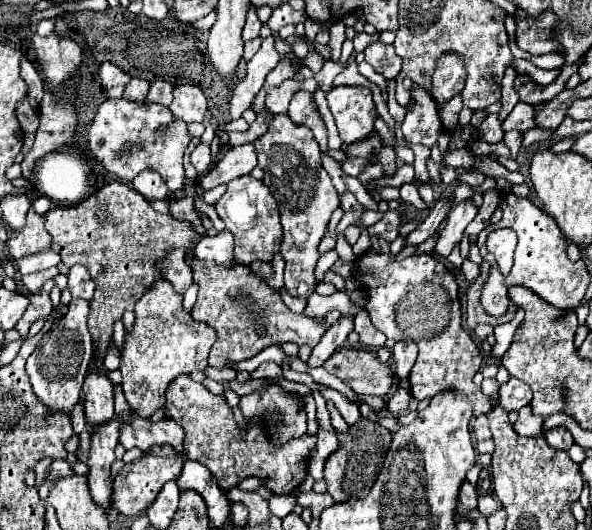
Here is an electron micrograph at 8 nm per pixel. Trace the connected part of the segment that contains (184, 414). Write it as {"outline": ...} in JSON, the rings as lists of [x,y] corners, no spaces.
{"outline":[[[180,375],[178,379],[174,379],[174,383],[170,383],[170,387],[166,391],[164,415],[174,419],[184,429],[184,433],[186,433],[186,455],[190,455],[190,459],[206,465],[210,469],[210,473],[216,477],[218,487],[222,491],[230,491],[232,487],[236,487],[246,477],[260,477],[264,481],[264,487],[270,489],[272,493],[276,493],[276,495],[290,495],[306,479],[310,449],[316,445],[316,437],[314,435],[302,435],[300,439],[288,441],[282,447],[274,449],[272,441],[268,439],[268,433],[264,431],[266,425],[262,425],[262,423],[266,423],[266,421],[262,417],[254,417],[252,421],[246,421],[246,429],[242,431],[238,427],[238,423],[234,421],[232,409],[226,403],[226,399],[222,395],[210,393],[202,383],[192,381],[188,375]]]}

